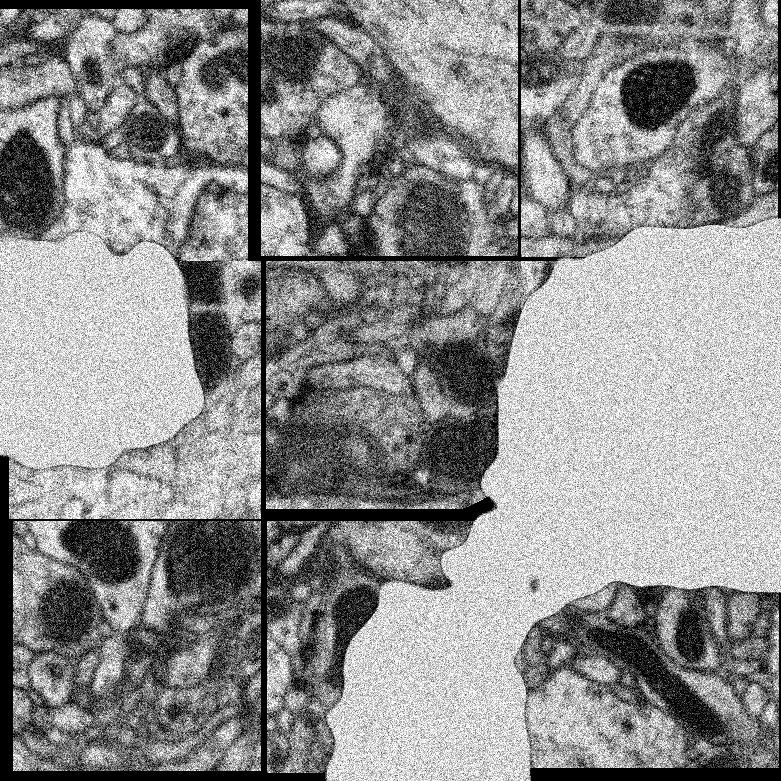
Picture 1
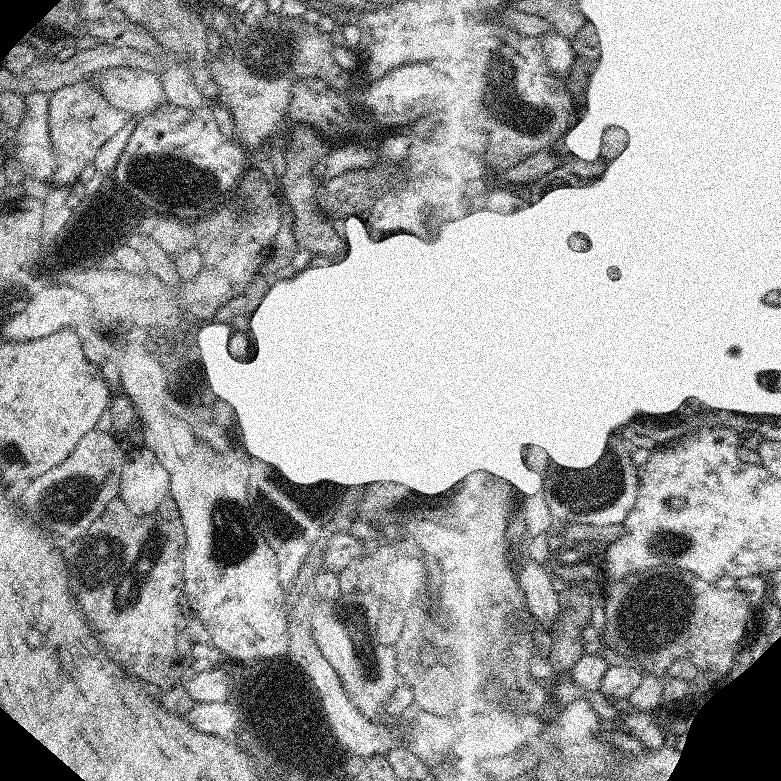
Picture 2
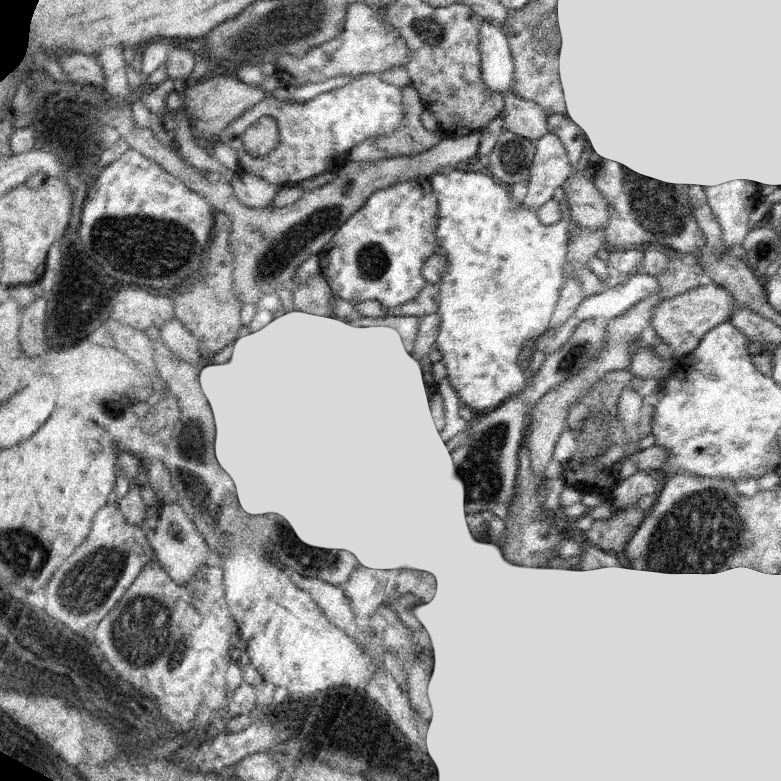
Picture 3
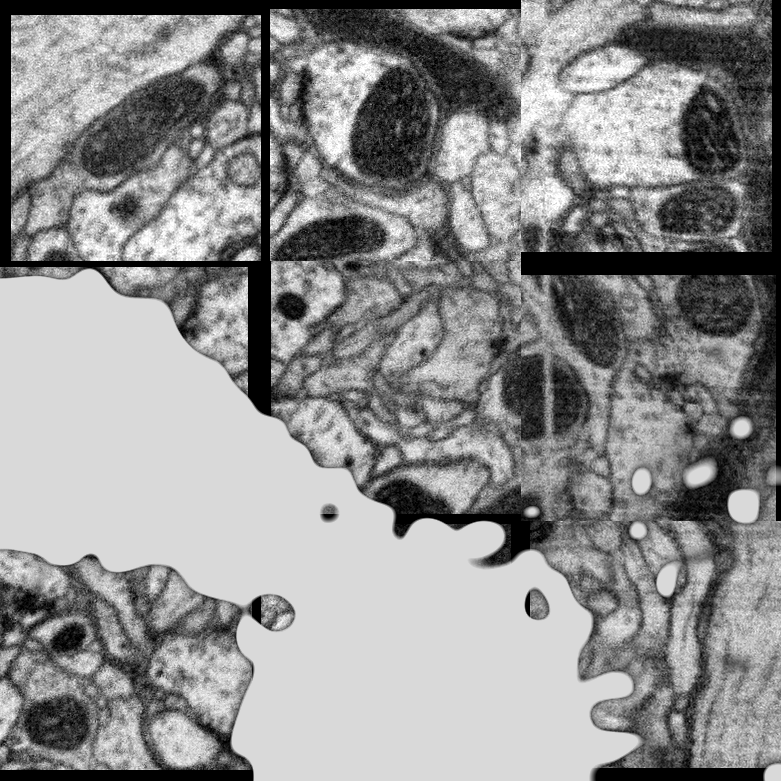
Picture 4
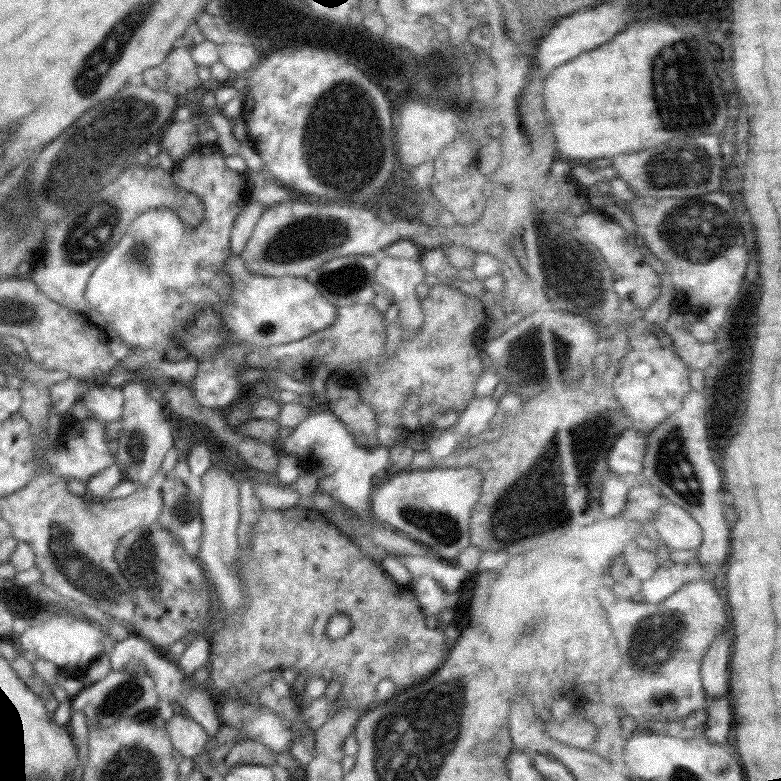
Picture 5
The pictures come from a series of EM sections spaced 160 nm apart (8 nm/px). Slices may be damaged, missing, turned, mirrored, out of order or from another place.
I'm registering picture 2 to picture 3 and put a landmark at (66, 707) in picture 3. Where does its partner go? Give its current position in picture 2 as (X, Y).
(7, 620)

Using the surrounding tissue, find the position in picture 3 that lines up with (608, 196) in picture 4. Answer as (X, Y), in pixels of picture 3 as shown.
(118, 499)

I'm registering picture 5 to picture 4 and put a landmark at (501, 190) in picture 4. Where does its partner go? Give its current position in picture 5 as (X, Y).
(456, 167)

